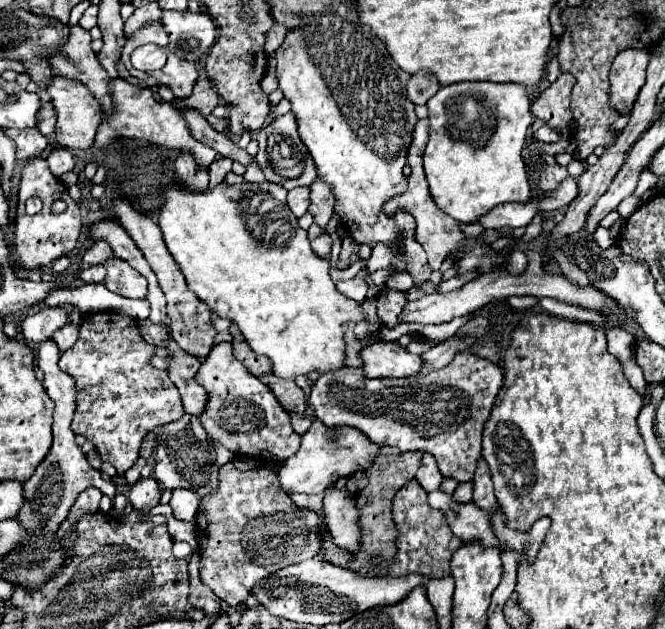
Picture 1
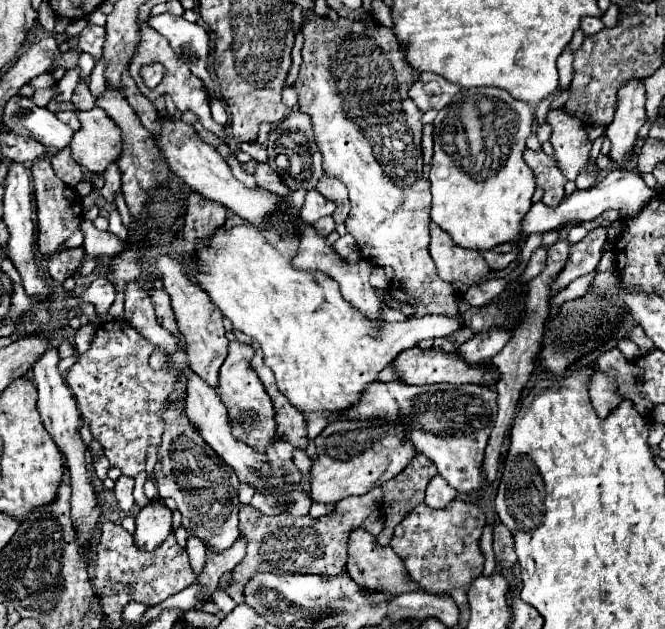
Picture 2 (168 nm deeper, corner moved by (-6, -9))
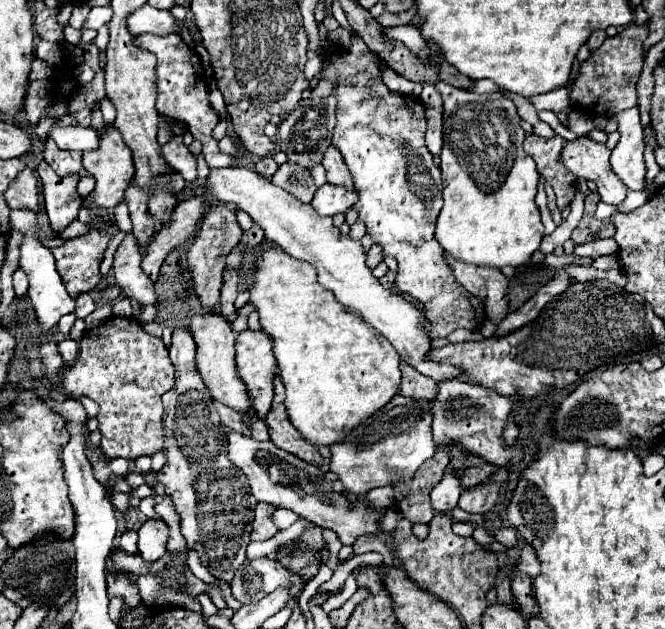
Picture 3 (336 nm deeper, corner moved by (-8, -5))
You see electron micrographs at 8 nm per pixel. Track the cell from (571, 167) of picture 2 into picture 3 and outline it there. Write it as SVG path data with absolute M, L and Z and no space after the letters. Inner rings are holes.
M586 135L564 141L562 163L578 179L592 179L604 203L618 205L626 197L626 185L612 171L610 149L606 149L606 145L600 145Z

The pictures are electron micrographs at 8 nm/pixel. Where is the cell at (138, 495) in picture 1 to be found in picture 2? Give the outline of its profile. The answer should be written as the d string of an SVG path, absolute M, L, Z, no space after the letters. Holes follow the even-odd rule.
M152 501L136 517L134 545L140 551L154 551L172 533L172 511L160 501Z

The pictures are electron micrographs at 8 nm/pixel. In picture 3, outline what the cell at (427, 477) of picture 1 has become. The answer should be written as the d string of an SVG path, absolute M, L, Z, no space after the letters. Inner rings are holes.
M446 471L442 481L430 491L430 497L432 497L432 507L436 511L442 511L442 513L450 513L456 505L458 505L458 497L462 493L462 487L460 487L460 479L454 477L454 473Z

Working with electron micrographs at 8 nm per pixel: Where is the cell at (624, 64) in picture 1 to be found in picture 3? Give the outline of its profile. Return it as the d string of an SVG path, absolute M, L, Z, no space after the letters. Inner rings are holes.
M638 105L616 113L614 121L618 123L618 133L620 141L612 151L612 169L614 173L634 191L644 189L644 133L642 133L642 123L640 123L640 111Z

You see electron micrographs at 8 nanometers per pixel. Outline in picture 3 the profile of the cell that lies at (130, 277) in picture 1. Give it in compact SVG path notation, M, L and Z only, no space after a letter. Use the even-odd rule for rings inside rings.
M176 327L168 351L176 369L176 383L162 395L166 463L156 473L156 481L166 487L166 493L172 497L172 503L180 513L186 545L200 553L202 565L216 579L230 583L236 569L246 559L246 545L250 543L254 507L258 501L250 493L244 473L230 465L230 459L226 457L226 433L212 403L210 391L196 371L196 343L190 331Z

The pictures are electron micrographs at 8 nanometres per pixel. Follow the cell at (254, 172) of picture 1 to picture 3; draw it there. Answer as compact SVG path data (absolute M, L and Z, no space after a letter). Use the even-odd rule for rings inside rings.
M138 35L136 45L142 49L148 49L156 55L158 65L156 65L156 89L158 89L158 99L156 99L156 109L160 115L166 115L174 121L184 121L194 139L202 141L204 145L204 155L208 167L230 167L236 163L236 157L226 155L218 149L218 141L212 137L212 131L218 123L218 113L212 109L208 101L208 85L204 77L204 69L200 63L200 57L182 41L178 35Z

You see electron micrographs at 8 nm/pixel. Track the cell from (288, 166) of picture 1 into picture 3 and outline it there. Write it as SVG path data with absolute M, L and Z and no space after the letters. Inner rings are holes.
M326 89L324 91L324 109L318 105L304 105L304 107L300 105L292 113L286 115L286 119L278 127L278 147L286 155L290 155L288 161L294 161L294 163L302 165L304 169L312 169L322 161L326 149L330 147L332 129L336 125L334 107L336 107L336 99L332 97L332 89Z

